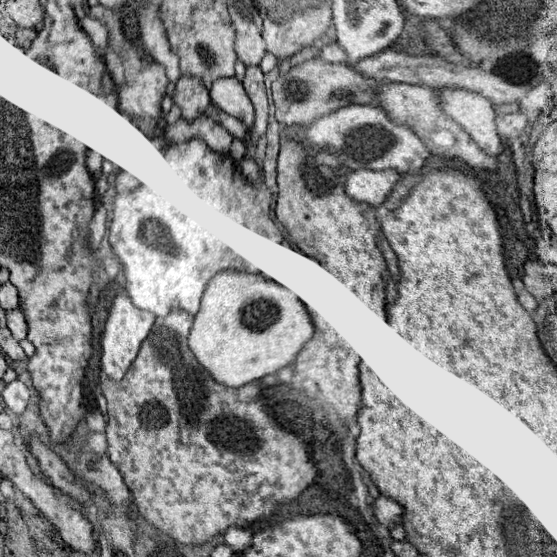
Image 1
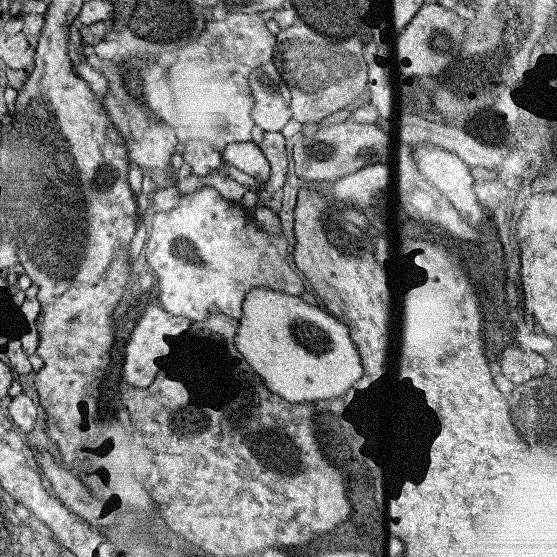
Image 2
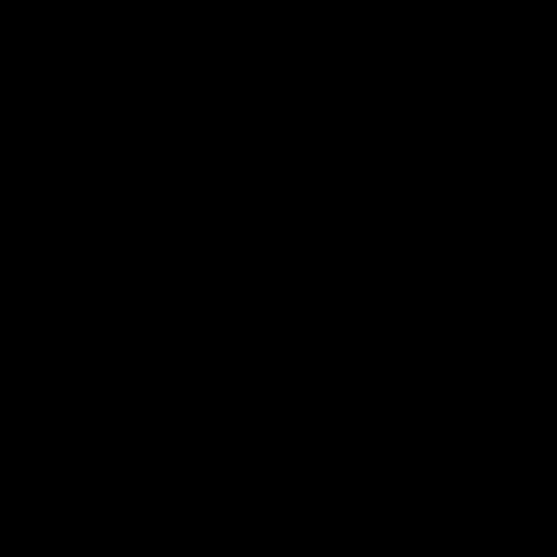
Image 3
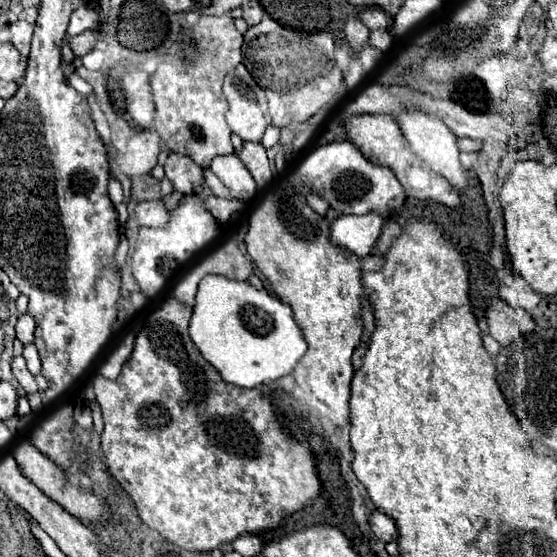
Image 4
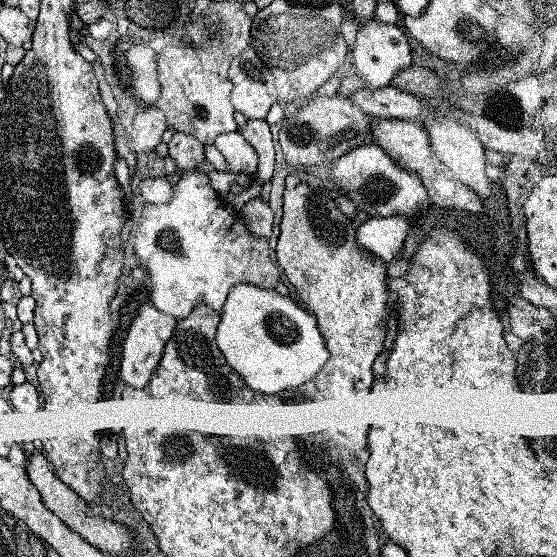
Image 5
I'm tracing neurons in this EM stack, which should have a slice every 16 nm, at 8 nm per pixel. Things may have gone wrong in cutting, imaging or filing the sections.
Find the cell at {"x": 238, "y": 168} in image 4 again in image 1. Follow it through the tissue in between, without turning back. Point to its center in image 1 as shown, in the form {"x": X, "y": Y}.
{"x": 232, "y": 96}

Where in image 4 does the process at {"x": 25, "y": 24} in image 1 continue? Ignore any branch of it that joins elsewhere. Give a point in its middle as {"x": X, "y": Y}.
{"x": 9, "y": 64}

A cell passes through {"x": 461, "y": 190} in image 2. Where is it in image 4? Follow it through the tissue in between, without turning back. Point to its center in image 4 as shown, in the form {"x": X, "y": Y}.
{"x": 430, "y": 139}

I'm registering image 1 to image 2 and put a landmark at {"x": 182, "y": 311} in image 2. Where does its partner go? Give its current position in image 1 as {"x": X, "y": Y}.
{"x": 147, "y": 305}

